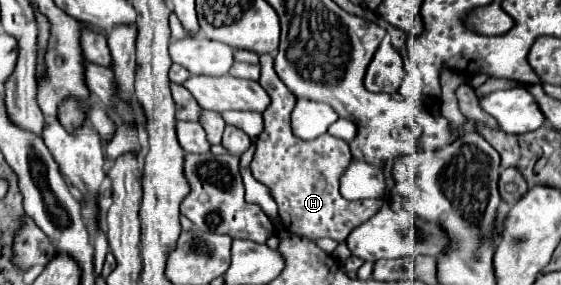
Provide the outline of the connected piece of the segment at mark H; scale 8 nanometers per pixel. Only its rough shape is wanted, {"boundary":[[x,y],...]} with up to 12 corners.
{"boundary":[[261,56],[271,104],[251,162],[289,232],[345,242],[383,206],[337,182],[349,144],[305,142],[297,98]]}

